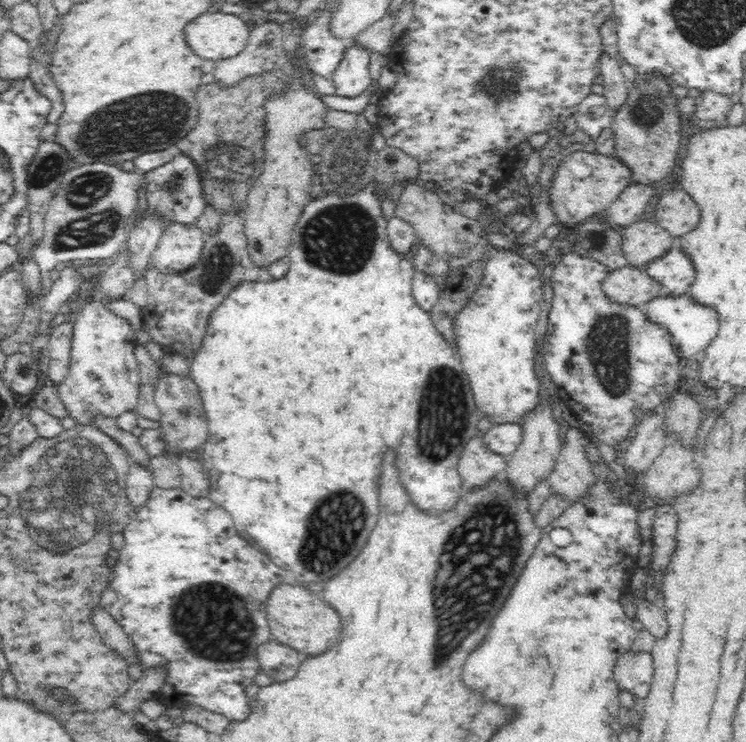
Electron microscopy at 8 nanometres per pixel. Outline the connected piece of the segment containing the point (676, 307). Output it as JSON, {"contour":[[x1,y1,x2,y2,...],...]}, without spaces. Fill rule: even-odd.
{"contour":[[690,293,656,297,649,300,642,308,652,323,666,328,666,332,670,333,670,339,682,359,693,359,694,354,708,348,718,334,718,311,714,310,714,307,694,301]]}

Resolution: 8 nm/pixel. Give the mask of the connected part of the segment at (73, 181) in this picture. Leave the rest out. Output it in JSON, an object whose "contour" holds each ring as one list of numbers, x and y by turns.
{"contour":[[104,162,76,164,64,173,45,217,44,239,34,244,30,255,40,268,41,291,38,293,40,296,44,298,50,291,52,284,54,284,50,271,56,268,60,262,83,261,90,268,90,266,98,264,99,260,113,258,124,249,132,225,133,214,136,212,136,206,138,206,140,188,146,186,146,178,146,173,141,174,140,170,129,172,121,169,120,165]]}

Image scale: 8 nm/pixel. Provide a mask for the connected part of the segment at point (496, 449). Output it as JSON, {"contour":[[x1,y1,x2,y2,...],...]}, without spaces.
{"contour":[[494,423,482,438,486,449,507,458,518,448,521,440,522,423]]}

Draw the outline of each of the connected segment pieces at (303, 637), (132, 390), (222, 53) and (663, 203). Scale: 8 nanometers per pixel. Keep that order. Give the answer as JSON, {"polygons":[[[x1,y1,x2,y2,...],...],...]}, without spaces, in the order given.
{"polygons":[[[284,582,276,585,265,602,265,618,268,619,272,639,288,645,304,657,326,652,336,644,342,632,338,611,304,584,290,585]],[[93,296,80,309,74,325,71,342,71,361,68,374,58,384,57,393,62,403,68,409,68,416,76,420,76,424,94,425,94,416,97,414,117,418,123,412,134,411,139,399,138,361,134,355,136,336,132,325,126,319,116,315,106,307,107,298]],[[206,11,184,28,188,47,200,58,220,61,246,48,253,22,222,11]],[[682,188,666,190,660,196,654,214,655,224,670,235,682,236,695,230,700,221,700,212,694,199]]]}

